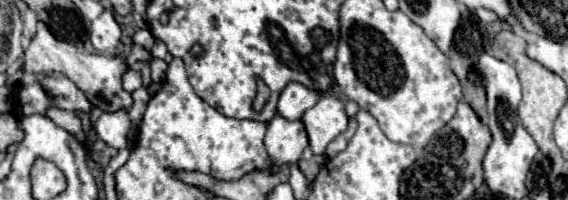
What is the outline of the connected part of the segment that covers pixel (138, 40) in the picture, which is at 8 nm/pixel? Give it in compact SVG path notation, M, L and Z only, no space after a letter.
M149 30L136 31L136 33L133 36L132 41L134 44L139 44L139 45L144 46L144 48L150 52L151 47L153 46L155 42L155 39L151 39L151 38L154 38L154 37Z

